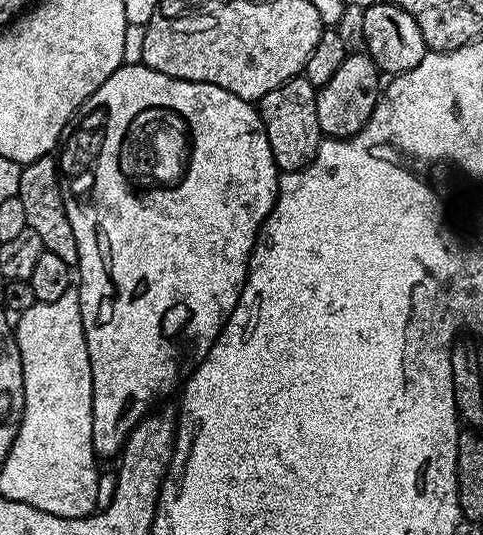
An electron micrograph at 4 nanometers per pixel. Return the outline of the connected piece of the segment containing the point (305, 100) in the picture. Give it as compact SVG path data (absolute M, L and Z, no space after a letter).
M303 76L289 78L279 88L267 92L259 100L259 109L271 152L277 161L278 171L302 170L317 161L323 146L323 135L319 128L317 111L318 87L312 86Z

